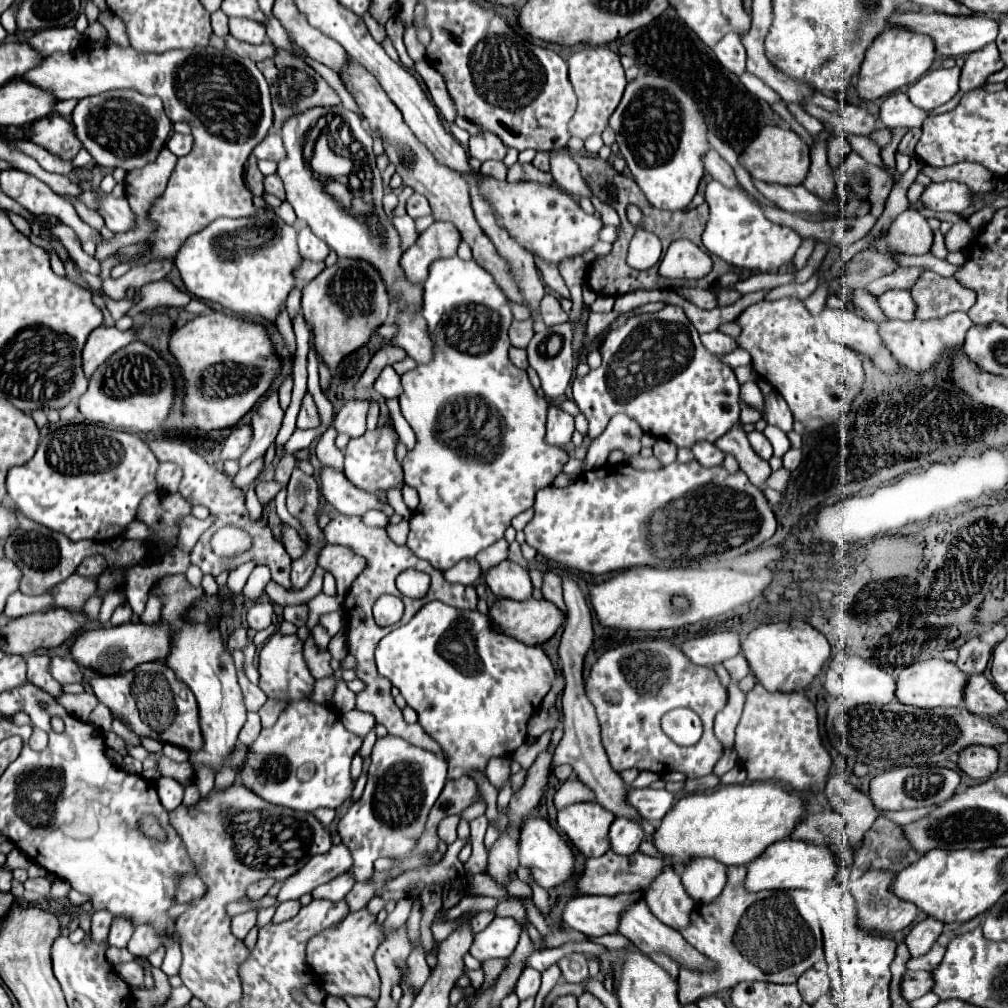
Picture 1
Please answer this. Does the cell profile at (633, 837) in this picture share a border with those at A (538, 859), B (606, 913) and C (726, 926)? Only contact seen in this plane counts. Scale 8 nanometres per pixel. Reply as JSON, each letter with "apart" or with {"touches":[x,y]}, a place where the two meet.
{"A":"apart","B":"apart","C":"apart"}

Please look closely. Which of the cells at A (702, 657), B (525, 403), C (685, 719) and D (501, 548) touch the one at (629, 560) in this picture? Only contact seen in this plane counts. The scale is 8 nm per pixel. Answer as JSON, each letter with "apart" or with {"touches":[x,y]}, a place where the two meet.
{"A":"apart","B":{"touches":[537,491]},"C":"apart","D":"apart"}

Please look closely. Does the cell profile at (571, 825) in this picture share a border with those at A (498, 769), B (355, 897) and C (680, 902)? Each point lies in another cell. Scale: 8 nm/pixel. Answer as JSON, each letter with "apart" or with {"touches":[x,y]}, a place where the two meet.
{"A":"apart","B":"apart","C":"apart"}

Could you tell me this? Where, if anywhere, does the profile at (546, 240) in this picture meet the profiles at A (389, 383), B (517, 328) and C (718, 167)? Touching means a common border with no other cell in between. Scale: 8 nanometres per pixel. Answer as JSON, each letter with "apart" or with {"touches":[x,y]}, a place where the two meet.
{"A":"apart","B":"apart","C":"apart"}

